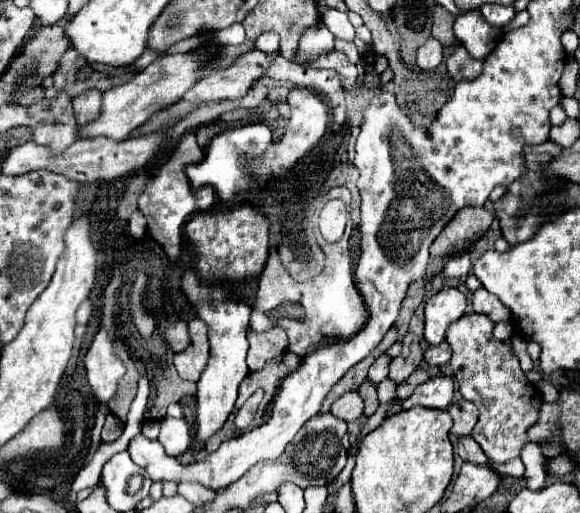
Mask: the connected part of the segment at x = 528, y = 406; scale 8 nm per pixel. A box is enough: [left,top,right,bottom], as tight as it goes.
[447,312,541,462]

